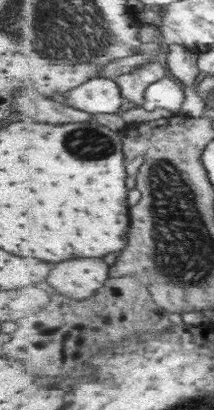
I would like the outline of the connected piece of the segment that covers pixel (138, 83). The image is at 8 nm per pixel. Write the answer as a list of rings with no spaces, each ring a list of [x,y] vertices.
[[[153,60],[136,67],[129,73],[121,74],[116,80],[120,85],[123,98],[133,102],[136,107],[141,107],[144,104],[146,89],[154,82],[162,80],[166,74],[168,74],[166,68]]]

